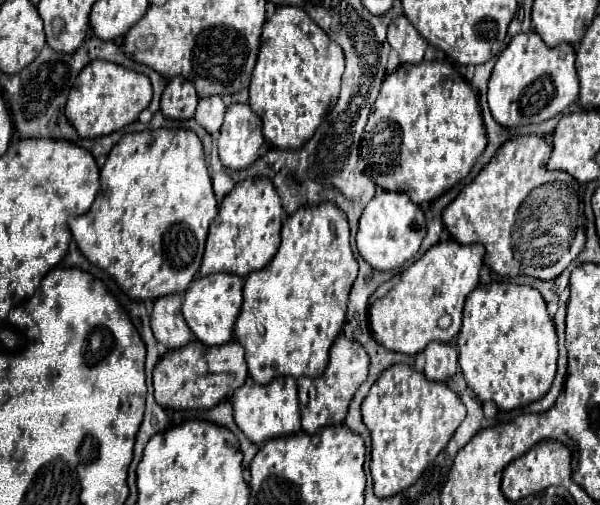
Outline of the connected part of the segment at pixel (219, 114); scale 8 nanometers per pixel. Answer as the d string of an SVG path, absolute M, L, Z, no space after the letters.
M214 95L214 97L200 99L200 103L198 103L198 107L196 107L194 119L198 121L198 125L200 125L204 131L208 131L208 133L218 133L220 127L222 127L224 113L226 113L224 101L222 101L218 95Z

